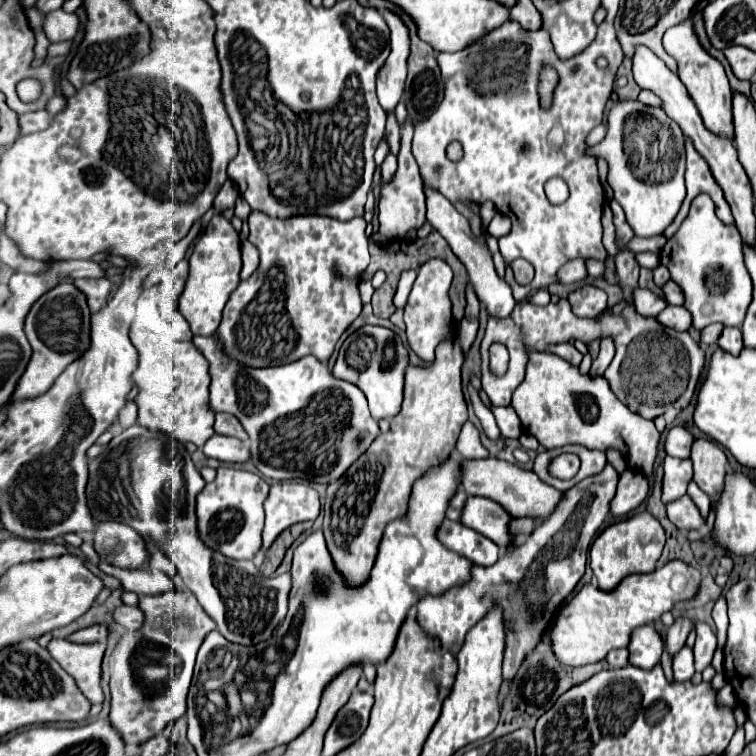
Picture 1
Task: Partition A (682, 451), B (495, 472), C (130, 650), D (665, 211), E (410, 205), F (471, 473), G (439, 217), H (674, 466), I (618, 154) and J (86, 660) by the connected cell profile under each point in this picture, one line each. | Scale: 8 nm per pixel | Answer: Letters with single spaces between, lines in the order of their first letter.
A
B F
C
D I
E
G
H
J

